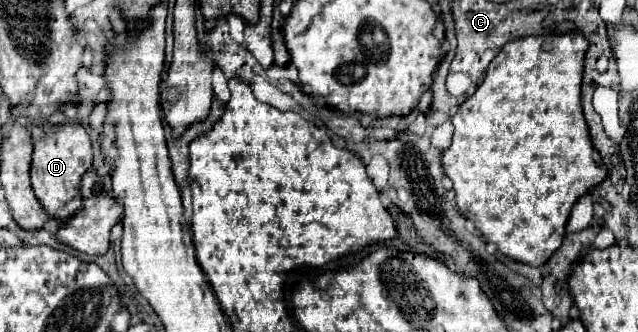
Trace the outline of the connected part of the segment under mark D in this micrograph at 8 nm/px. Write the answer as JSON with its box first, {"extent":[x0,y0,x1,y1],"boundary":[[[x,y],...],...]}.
{"extent":[31,124,93,222],"boundary":[[[61,124],[53,128],[57,130],[47,132],[47,140],[35,140],[31,184],[37,200],[43,204],[47,214],[57,222],[65,222],[81,210],[81,178],[93,166],[93,150],[85,128],[75,124]]]}

